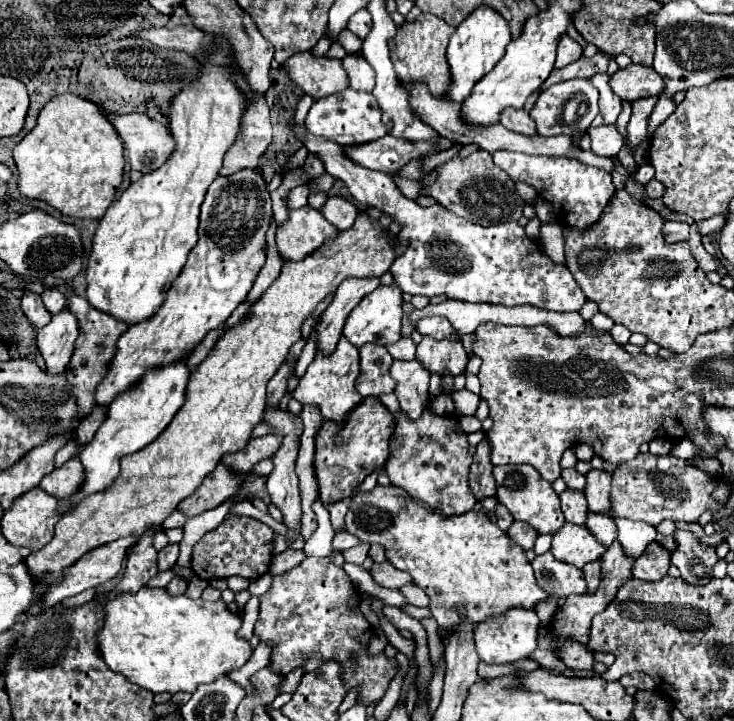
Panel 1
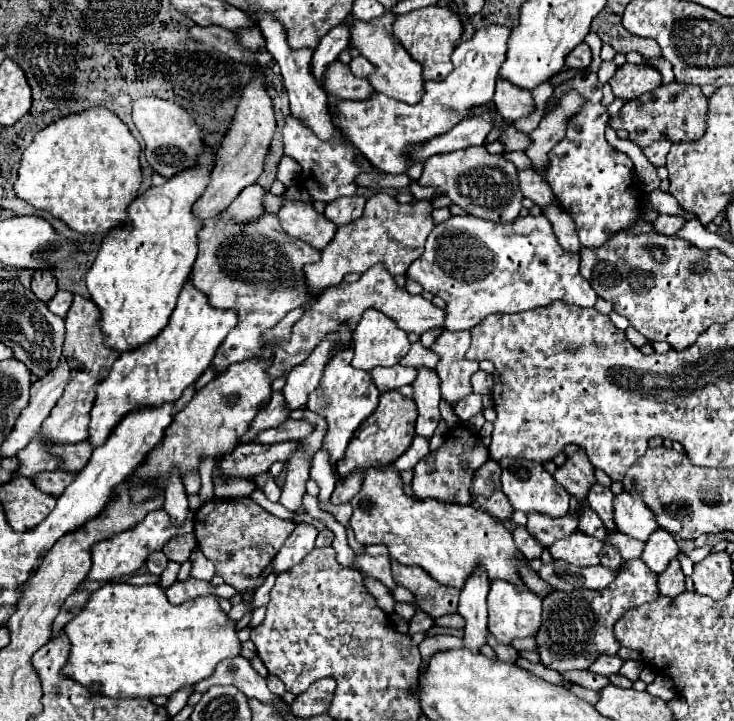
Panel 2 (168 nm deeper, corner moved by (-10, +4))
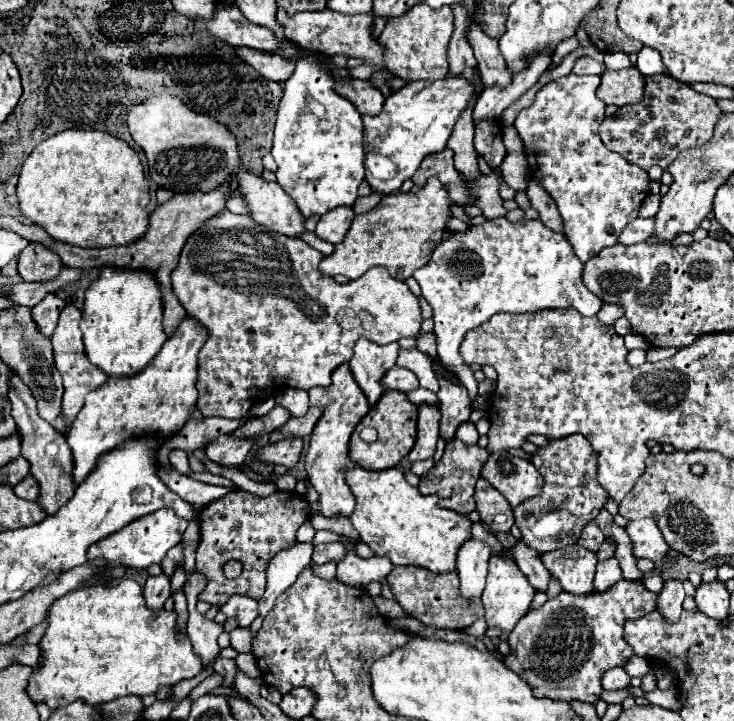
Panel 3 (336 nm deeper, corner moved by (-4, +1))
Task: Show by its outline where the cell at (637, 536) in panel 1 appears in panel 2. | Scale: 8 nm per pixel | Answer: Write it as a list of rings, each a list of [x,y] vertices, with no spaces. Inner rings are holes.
[[[658,529],[658,533],[652,533],[648,537],[648,541],[644,543],[642,561],[654,573],[662,573],[662,569],[666,569],[668,561],[674,559],[676,553],[678,553],[676,539],[672,539],[672,535],[666,533],[666,529]]]

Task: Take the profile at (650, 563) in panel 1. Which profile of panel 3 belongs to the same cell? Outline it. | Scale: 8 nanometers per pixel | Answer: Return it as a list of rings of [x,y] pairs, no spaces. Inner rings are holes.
[[[670,580],[664,584],[664,590],[658,596],[658,612],[668,624],[674,624],[680,620],[682,614],[682,602],[684,602],[684,588],[682,582]]]

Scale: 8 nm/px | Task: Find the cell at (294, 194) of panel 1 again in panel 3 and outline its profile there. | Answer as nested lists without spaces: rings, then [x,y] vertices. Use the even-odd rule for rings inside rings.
[[[234,197],[227,201],[226,208],[235,214],[249,214],[248,206],[241,197]]]

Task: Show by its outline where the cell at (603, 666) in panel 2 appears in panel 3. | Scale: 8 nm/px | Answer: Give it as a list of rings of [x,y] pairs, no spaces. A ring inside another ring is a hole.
[[[612,668],[606,676],[602,676],[602,686],[604,690],[624,690],[630,686],[630,676],[624,668]]]

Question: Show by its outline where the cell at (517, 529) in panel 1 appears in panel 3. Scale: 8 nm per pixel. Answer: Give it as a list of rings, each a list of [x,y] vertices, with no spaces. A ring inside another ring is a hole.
[[[582,434],[560,440],[550,438],[546,446],[540,446],[532,454],[530,462],[544,476],[544,488],[538,496],[528,498],[514,508],[516,526],[520,528],[524,542],[540,554],[576,544],[582,528],[600,514],[608,500],[608,492],[596,478],[598,464],[592,444]]]

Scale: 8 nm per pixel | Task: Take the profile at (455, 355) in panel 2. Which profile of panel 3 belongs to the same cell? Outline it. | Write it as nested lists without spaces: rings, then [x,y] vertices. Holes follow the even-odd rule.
[[[438,374],[438,380],[440,380],[438,398],[440,398],[440,412],[442,412],[440,436],[446,442],[452,442],[458,426],[468,422],[468,418],[472,414],[472,404],[470,404],[470,398],[468,398],[468,392],[464,386],[458,386],[458,384],[442,378],[440,374]]]

